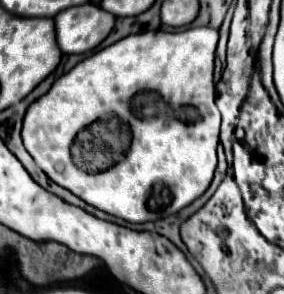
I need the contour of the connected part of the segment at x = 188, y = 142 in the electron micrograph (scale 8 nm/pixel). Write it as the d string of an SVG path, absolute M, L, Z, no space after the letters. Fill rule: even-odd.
M192 27L192 29L186 29L186 31L180 31L180 33L166 33L166 31L146 31L146 33L140 33L140 35L128 35L120 41L116 41L114 45L110 47L104 47L102 51L96 51L94 55L86 57L84 61L80 61L72 71L68 71L66 75L62 75L54 85L52 89L42 95L40 99L36 99L28 111L26 111L26 117L24 117L24 127L22 127L22 139L24 139L24 147L26 151L34 157L36 165L58 185L62 185L64 189L72 191L76 197L80 197L82 201L86 201L88 205L96 207L96 209L102 209L114 217L120 217L124 221L130 221L130 223L146 223L146 221L156 221L160 217L168 217L168 215L174 215L178 213L182 207L190 205L194 199L198 199L210 185L212 177L214 177L214 169L216 169L216 147L218 147L218 133L220 133L220 111L214 103L214 51L216 51L216 43L218 43L218 31L216 29L210 29L210 27ZM70 145L72 145L72 155L124 155L126 149L126 157L116 163L114 167L106 169L106 171L100 171L100 173L84 173L80 171L74 163L72 163L72 157L70 157Z

